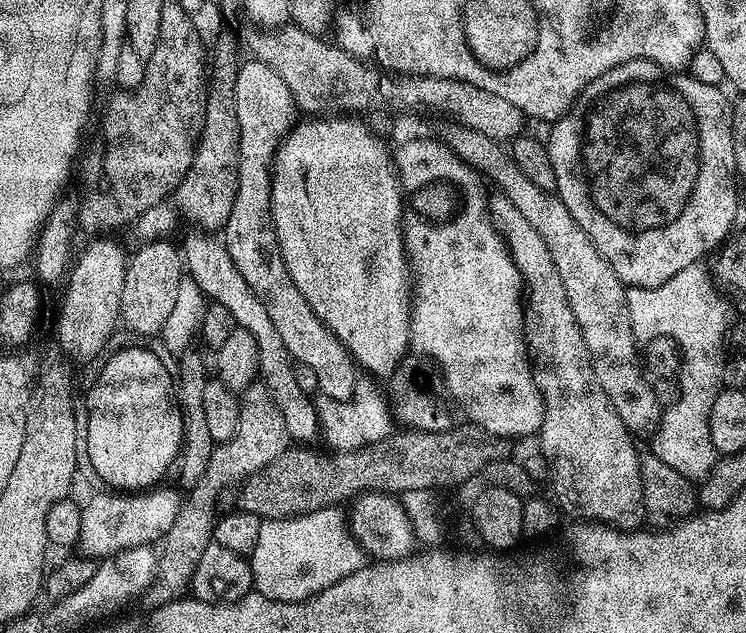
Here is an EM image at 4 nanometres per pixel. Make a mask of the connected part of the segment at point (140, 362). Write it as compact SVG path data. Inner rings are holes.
M124 348L116 352L104 364L104 369L96 376L96 385L88 392L88 429L83 429L82 444L88 447L88 464L96 471L96 476L104 484L109 484L109 489L123 490L128 494L135 494L141 490L151 489L159 485L160 480L168 472L168 467L177 463L181 447L184 442L184 419L180 413L180 405L176 403L174 395L174 376L168 373L168 368L148 348Z

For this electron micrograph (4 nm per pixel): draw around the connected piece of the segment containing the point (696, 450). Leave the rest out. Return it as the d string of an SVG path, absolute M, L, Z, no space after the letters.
M703 263L686 266L686 270L678 270L670 282L662 282L657 288L634 288L629 287L628 309L633 322L638 322L639 327L653 332L656 338L669 336L674 338L680 346L681 362L678 387L680 397L676 404L663 409L662 415L651 433L652 448L651 455L657 456L666 462L673 470L686 477L691 482L699 482L708 477L708 471L716 464L718 453L714 442L710 442L710 410L714 406L714 398L722 391L722 362L726 359L726 337L730 327L728 320L728 304L720 297L716 289L717 281L713 273L704 269Z

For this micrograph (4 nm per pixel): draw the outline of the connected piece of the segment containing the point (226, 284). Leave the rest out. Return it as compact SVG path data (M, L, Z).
M196 234L182 243L182 264L187 275L204 291L205 297L213 304L226 306L230 314L234 314L234 322L238 328L244 328L254 334L254 342L258 342L258 373L259 383L266 386L270 398L274 398L274 406L282 413L282 422L286 422L289 437L296 442L312 442L318 436L318 421L316 408L311 395L302 390L296 377L296 367L291 356L288 355L286 345L270 322L270 314L266 314L266 306L262 306L260 299L246 286L246 278L234 266L234 258L230 258L228 247L223 239L212 234Z

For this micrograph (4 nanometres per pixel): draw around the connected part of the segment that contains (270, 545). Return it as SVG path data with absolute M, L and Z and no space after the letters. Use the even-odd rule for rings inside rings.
M333 506L283 520L261 519L258 546L250 557L253 589L278 602L309 600L326 586L334 586L334 582L342 582L342 578L365 567L366 553L352 535L349 517L340 511Z

